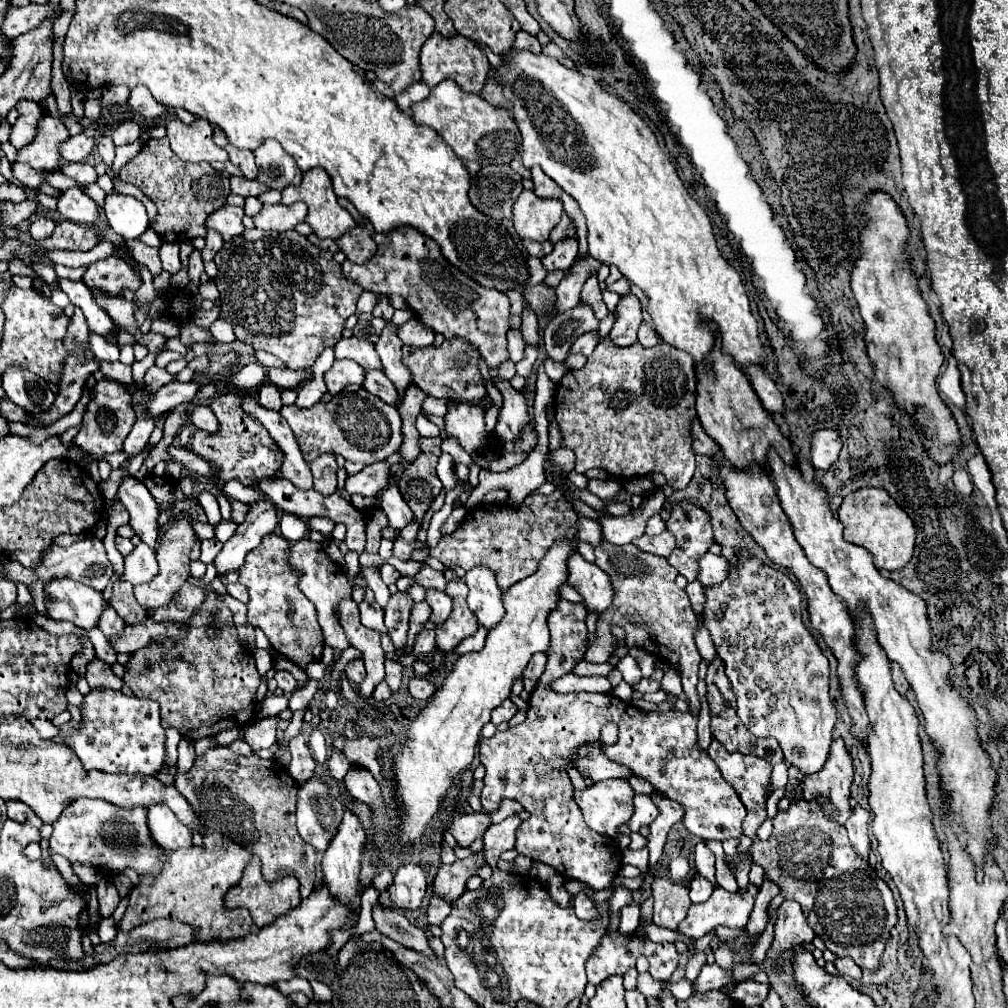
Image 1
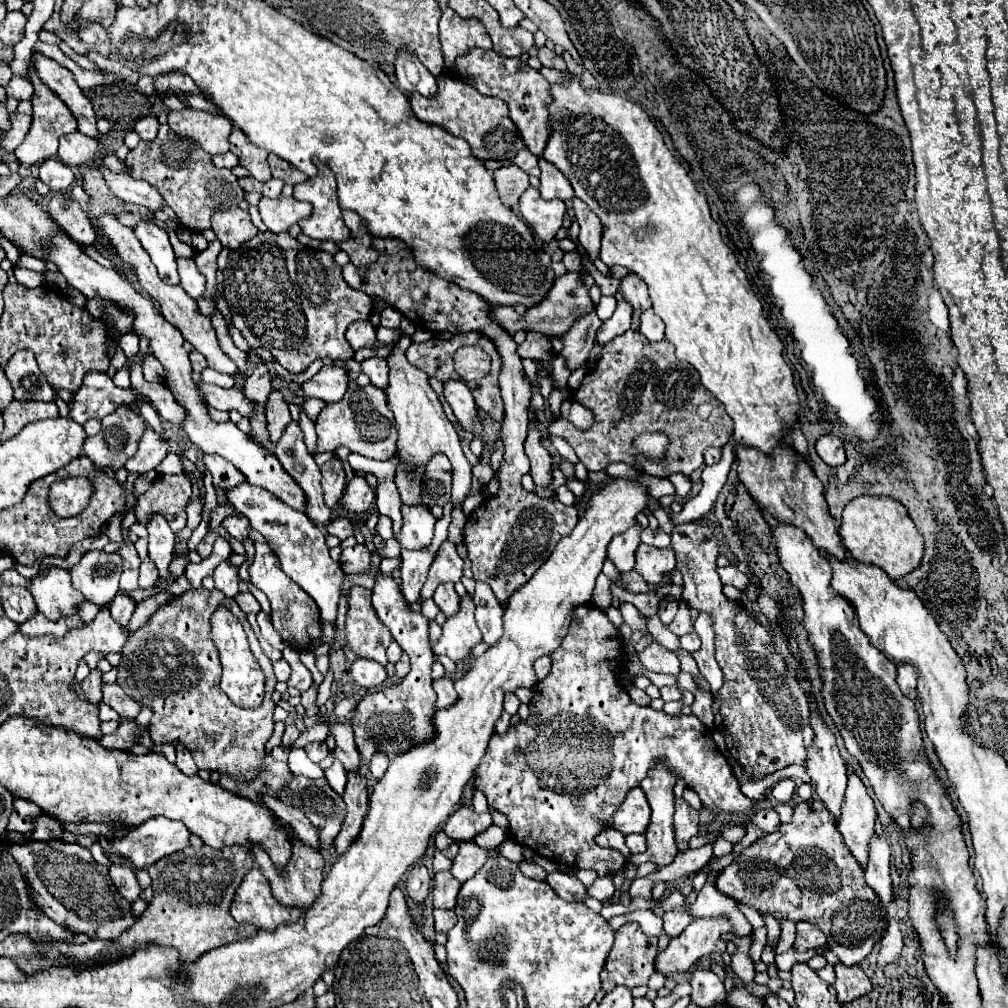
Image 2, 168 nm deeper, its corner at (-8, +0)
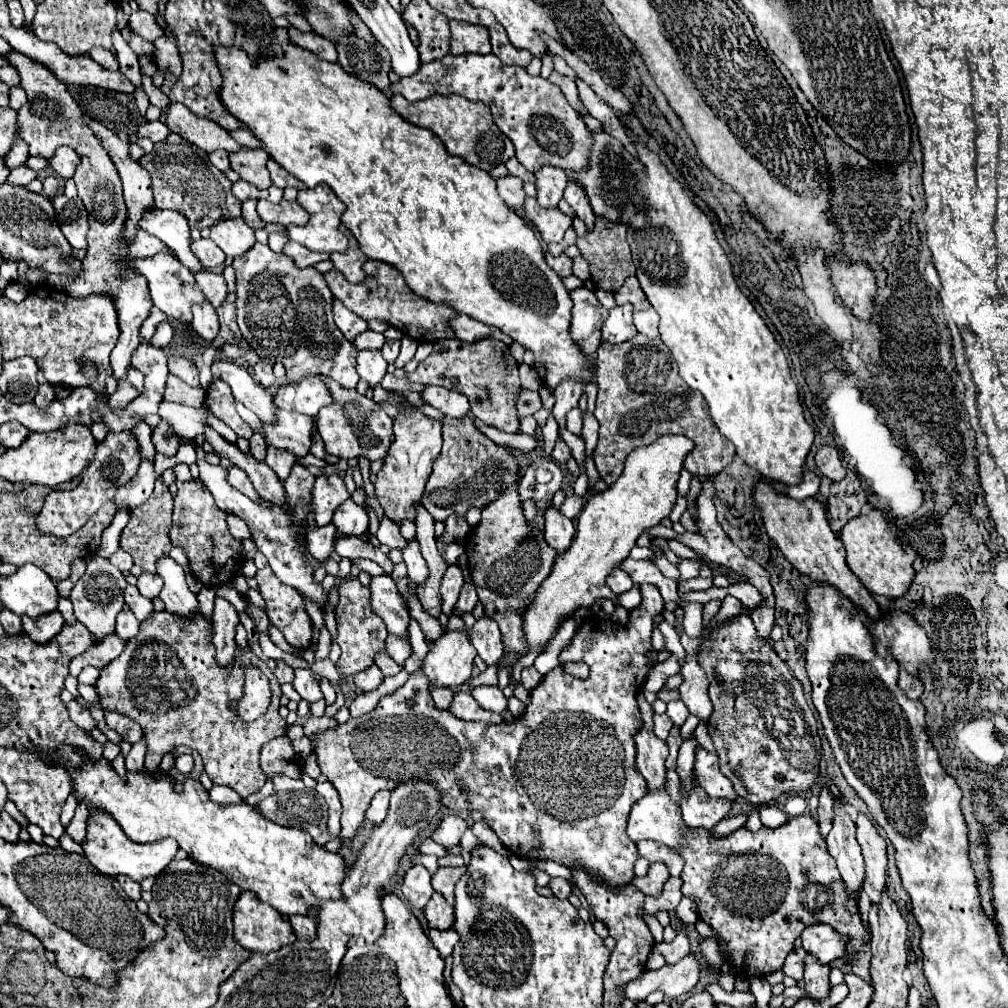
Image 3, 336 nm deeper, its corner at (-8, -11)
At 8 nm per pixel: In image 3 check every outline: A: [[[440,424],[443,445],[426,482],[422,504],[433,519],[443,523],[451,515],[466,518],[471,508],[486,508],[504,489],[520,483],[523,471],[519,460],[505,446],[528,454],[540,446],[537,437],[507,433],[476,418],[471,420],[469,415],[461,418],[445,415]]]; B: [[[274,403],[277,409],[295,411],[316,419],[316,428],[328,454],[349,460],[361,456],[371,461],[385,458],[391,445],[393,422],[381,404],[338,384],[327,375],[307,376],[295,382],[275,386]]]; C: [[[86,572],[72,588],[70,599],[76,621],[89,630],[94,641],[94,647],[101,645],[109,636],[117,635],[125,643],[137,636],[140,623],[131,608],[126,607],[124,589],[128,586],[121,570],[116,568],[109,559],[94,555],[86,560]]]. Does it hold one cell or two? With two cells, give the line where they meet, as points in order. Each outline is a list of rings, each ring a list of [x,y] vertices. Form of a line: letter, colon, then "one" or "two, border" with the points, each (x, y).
A: two, border (473, 420), (473, 424), (482, 433), (504, 446)
B: two, border (318, 375), (327, 386), (331, 401), (317, 413), (315, 418)
C: two, border (125, 607), (115, 618), (114, 632), (116, 634)

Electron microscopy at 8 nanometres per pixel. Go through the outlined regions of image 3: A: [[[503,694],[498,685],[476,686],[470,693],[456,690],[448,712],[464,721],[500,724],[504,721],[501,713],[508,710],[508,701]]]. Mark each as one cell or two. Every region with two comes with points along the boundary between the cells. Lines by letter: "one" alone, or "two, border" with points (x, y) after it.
A: two, border (471, 693), (472, 697), (484, 709), (500, 713)

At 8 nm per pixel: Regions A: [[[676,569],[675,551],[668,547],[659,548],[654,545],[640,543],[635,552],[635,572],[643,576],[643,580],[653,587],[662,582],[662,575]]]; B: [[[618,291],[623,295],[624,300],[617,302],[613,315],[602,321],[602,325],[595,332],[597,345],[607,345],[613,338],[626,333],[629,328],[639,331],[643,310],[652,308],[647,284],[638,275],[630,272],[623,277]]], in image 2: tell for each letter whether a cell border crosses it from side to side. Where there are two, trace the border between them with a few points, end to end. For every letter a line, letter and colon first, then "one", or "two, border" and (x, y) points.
A: one
B: two, border (623, 300), (632, 309), (630, 328)

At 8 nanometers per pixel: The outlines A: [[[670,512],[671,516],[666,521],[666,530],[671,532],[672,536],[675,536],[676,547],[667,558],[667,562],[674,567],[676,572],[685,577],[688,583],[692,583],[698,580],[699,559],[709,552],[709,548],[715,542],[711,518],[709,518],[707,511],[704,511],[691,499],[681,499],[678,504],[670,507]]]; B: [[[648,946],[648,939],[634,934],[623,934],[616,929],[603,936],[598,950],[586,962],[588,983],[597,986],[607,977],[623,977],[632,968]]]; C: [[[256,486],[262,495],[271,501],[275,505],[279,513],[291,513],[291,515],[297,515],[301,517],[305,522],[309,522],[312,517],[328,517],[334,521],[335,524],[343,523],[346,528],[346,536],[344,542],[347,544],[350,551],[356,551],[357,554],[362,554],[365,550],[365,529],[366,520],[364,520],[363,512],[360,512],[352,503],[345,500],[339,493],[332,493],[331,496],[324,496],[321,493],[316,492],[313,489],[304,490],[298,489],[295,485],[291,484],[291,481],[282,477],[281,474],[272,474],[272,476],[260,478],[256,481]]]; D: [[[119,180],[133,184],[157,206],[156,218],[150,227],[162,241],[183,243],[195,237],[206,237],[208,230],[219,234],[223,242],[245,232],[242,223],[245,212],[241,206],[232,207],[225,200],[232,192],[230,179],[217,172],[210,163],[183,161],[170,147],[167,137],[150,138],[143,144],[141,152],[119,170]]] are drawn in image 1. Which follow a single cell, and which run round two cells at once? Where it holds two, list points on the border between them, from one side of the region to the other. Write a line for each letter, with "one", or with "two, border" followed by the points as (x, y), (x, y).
A: one
B: one
C: one
D: two, border (226, 204), (215, 209), (205, 219), (204, 225), (207, 230)

